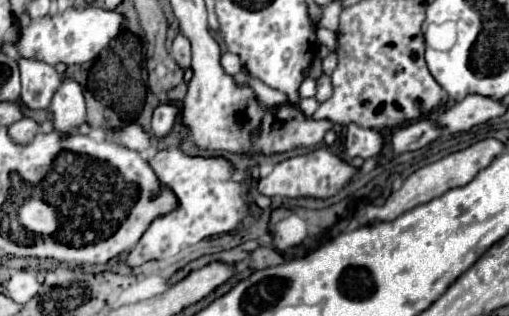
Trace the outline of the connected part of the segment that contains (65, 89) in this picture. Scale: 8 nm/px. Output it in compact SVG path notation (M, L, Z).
M64 76L62 84L54 92L50 110L54 114L54 128L56 130L74 132L74 128L86 120L82 84L72 76Z

